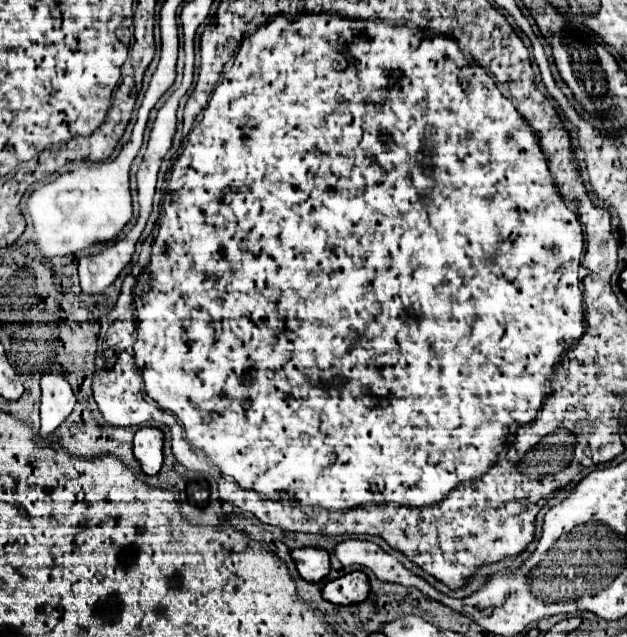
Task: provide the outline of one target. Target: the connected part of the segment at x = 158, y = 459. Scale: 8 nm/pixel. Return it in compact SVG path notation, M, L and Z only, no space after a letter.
M157 428L137 430L133 454L145 474L157 474L163 464L163 432Z

